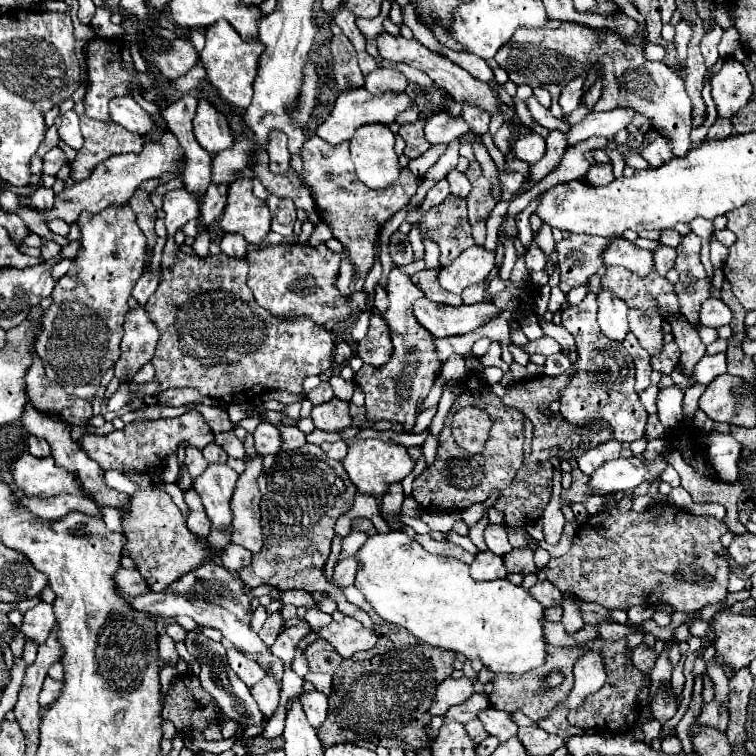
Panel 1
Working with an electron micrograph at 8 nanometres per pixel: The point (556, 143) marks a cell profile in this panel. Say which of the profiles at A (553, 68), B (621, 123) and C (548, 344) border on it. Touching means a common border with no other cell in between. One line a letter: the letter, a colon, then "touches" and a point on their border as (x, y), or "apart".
A: apart
B: touches (566, 140)
C: apart

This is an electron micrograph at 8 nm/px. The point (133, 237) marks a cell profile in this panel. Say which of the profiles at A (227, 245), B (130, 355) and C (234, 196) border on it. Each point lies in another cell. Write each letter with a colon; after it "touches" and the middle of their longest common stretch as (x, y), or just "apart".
A: apart
B: touches (121, 339)
C: apart

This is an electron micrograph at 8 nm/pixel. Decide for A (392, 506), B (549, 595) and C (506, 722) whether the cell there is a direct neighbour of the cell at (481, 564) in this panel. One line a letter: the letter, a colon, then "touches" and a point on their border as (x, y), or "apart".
A: apart
B: apart
C: apart

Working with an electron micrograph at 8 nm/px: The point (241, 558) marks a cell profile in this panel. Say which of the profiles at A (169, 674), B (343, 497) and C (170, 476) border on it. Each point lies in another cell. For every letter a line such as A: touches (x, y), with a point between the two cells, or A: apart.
A: apart
B: touches (245, 565)
C: apart

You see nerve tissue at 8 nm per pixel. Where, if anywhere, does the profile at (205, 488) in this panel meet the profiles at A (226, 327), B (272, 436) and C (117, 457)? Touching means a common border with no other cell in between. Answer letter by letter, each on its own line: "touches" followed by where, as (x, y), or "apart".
A: apart
B: apart
C: apart

